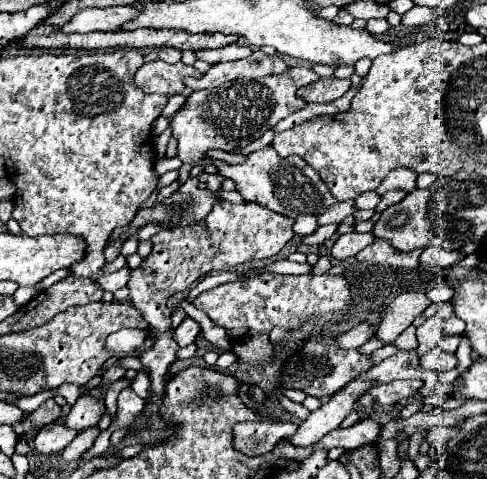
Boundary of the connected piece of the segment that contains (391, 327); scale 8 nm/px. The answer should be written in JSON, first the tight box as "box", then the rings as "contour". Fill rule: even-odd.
{"box":[377,291,431,345],"contour":[[[425,291],[401,293],[391,301],[391,311],[387,311],[387,319],[383,319],[377,331],[377,339],[381,339],[385,345],[391,345],[403,333],[403,329],[407,329],[413,319],[427,309],[429,303],[431,301]]]}

